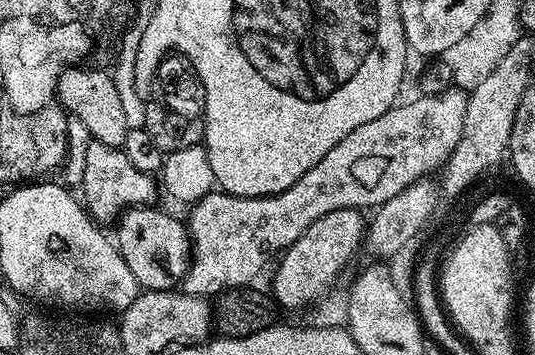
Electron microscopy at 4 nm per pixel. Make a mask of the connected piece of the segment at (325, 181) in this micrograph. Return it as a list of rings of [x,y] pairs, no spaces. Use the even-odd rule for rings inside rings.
[[[450,88],[438,95],[418,97],[365,122],[361,132],[351,130],[295,186],[287,186],[279,194],[233,196],[214,190],[198,200],[188,209],[191,259],[183,290],[189,296],[216,298],[229,288],[252,285],[249,283],[264,270],[265,263],[284,253],[319,218],[344,208],[376,209],[409,184],[428,177],[429,171],[448,157],[461,137],[468,95],[464,89]]]

